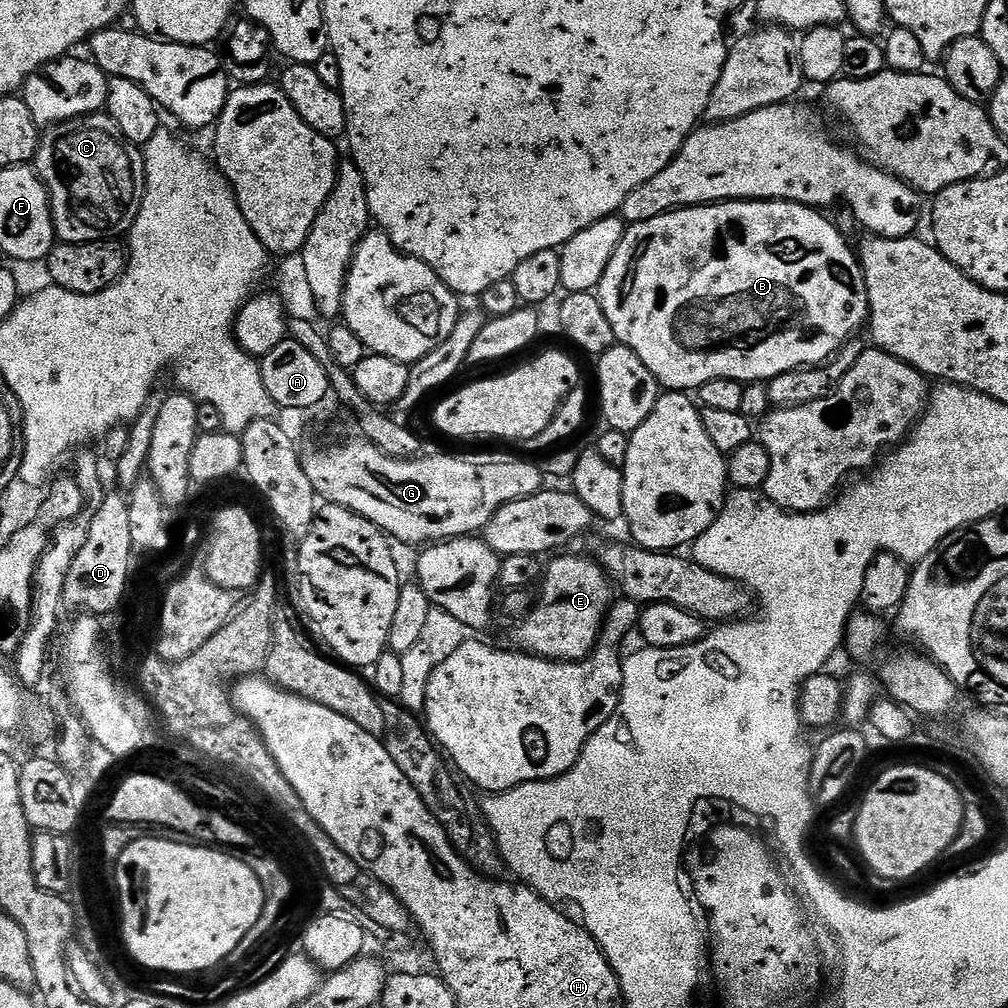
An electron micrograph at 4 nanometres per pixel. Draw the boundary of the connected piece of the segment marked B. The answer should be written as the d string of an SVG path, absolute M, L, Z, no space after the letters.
M726 200L719 204L701 204L699 206L681 206L670 212L663 212L661 216L650 218L641 224L631 225L625 231L622 242L618 246L618 250L614 250L614 258L610 258L610 266L606 266L606 274L602 274L602 282L598 289L598 295L602 302L602 310L606 310L606 319L610 322L610 326L614 326L614 334L617 341L623 347L634 350L634 354L638 354L638 358L642 358L642 362L646 366L646 370L650 370L650 374L654 374L656 381L665 389L674 392L687 393L689 390L699 390L706 382L714 382L714 378L730 378L741 382L767 382L772 380L778 374L786 374L803 370L805 368L815 368L821 364L828 363L849 340L857 335L856 331L862 329L868 322L868 295L866 294L866 282L864 281L864 271L860 268L860 262L857 253L848 245L848 240L827 220L823 211L815 208L808 208L804 204L792 204L788 200Z

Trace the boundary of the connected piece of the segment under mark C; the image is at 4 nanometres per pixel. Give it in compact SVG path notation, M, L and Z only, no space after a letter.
M106 114L79 116L51 125L40 137L34 167L40 181L48 188L52 221L56 224L57 237L63 243L108 242L131 232L144 197L144 154L124 137L122 130L118 130L118 126Z

